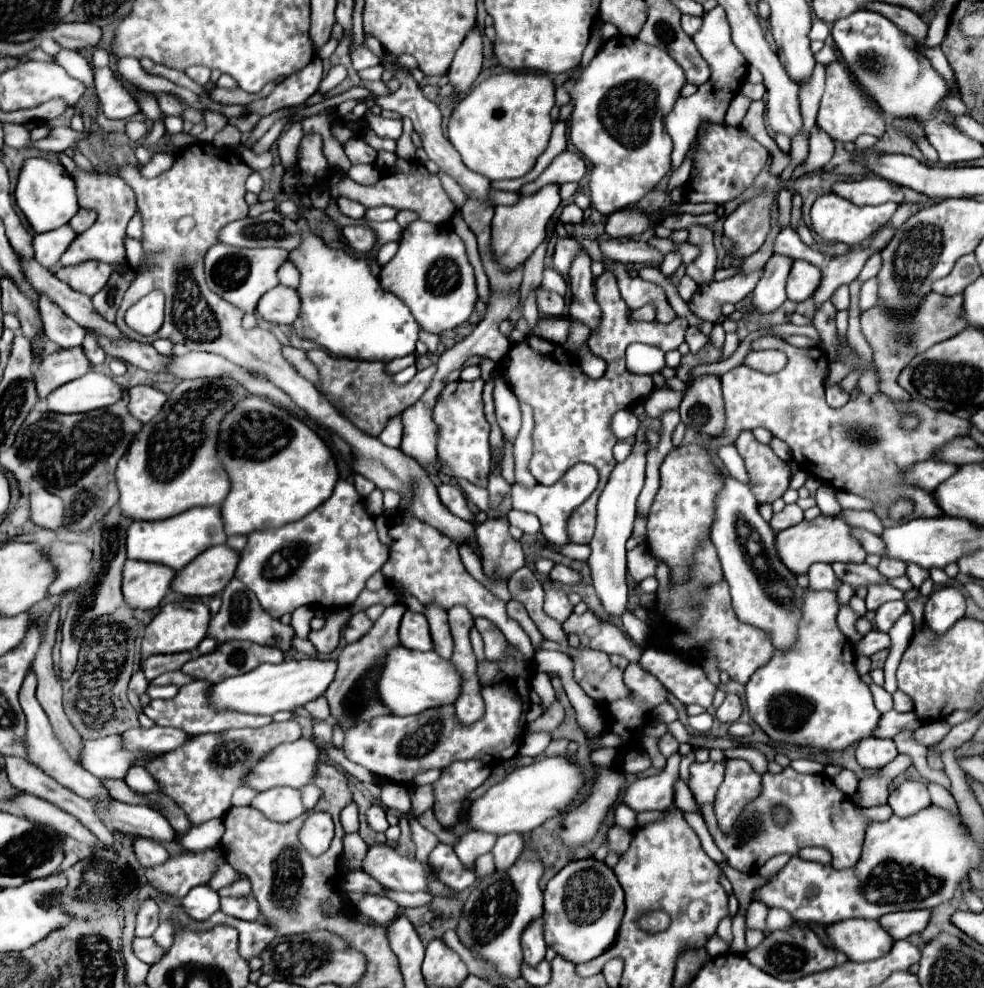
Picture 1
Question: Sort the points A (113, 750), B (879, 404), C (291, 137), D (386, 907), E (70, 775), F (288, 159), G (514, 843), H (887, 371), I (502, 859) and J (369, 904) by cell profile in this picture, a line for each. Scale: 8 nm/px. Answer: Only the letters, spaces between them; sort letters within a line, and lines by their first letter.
A
B
C F
D J
E
G I
H

